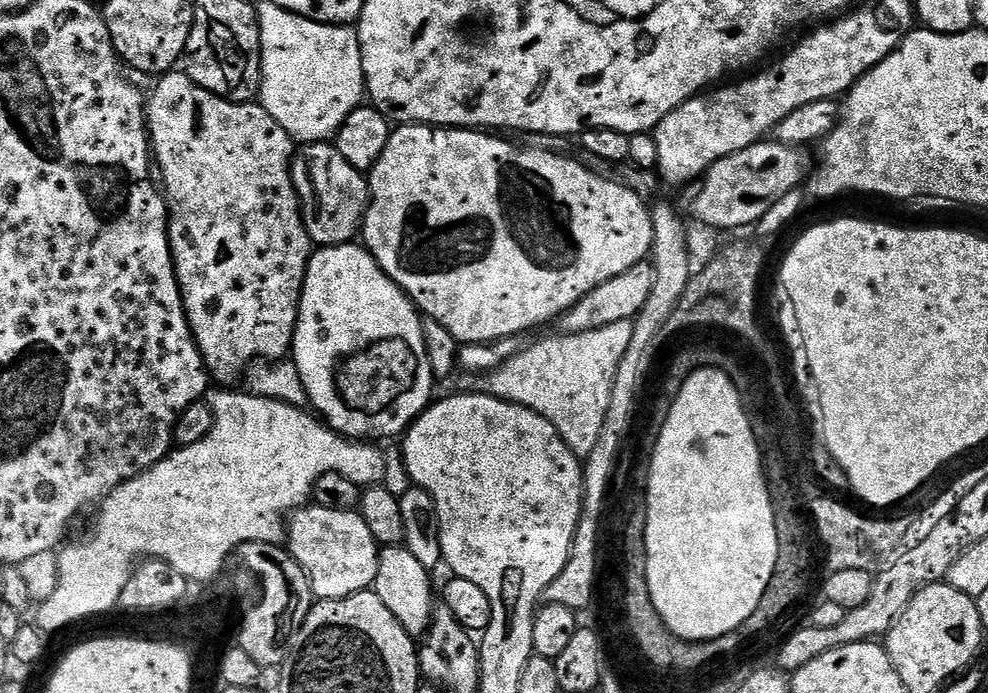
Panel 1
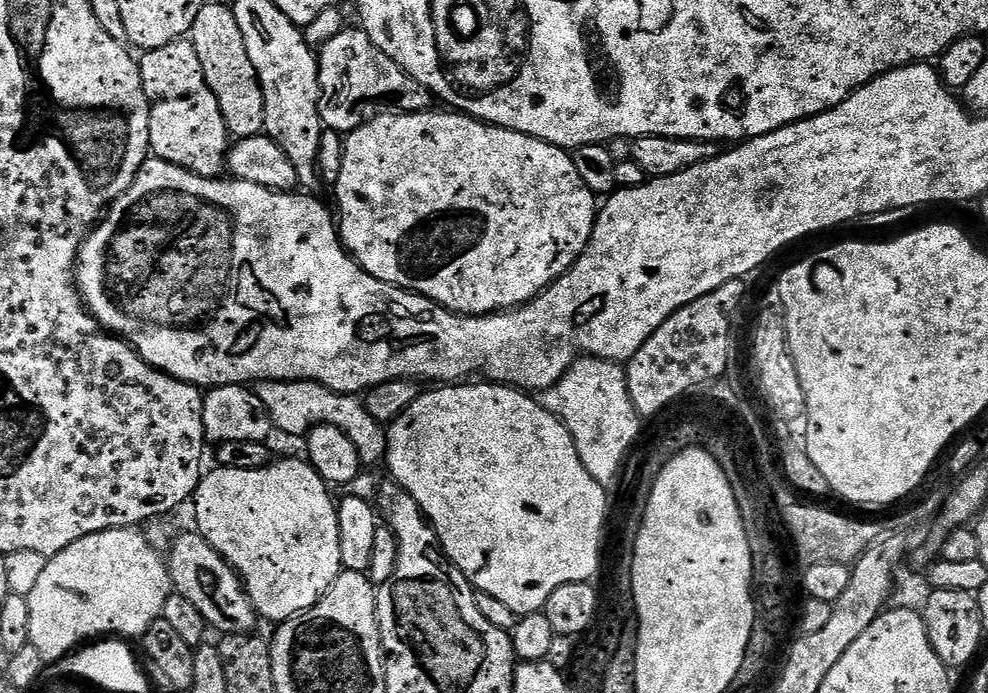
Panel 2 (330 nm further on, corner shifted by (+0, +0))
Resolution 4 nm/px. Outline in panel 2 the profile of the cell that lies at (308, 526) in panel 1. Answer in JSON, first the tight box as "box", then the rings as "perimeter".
{"box":[194,459,344,622],"perimeter":[[[307,459],[300,460],[280,460],[268,464],[264,468],[258,470],[238,470],[237,468],[213,467],[212,473],[209,471],[207,475],[201,479],[199,486],[196,488],[194,497],[194,505],[196,504],[196,524],[195,531],[203,536],[204,541],[223,558],[229,566],[231,566],[241,580],[244,582],[244,588],[248,592],[248,597],[252,599],[252,604],[256,607],[257,613],[261,617],[264,616],[268,620],[276,620],[275,622],[283,622],[292,619],[293,616],[307,612],[313,608],[315,604],[321,600],[329,590],[332,589],[332,583],[338,579],[344,568],[342,562],[342,542],[340,541],[340,527],[338,526],[338,504],[330,493],[329,485],[324,483],[322,477],[317,474],[308,463]]]}

